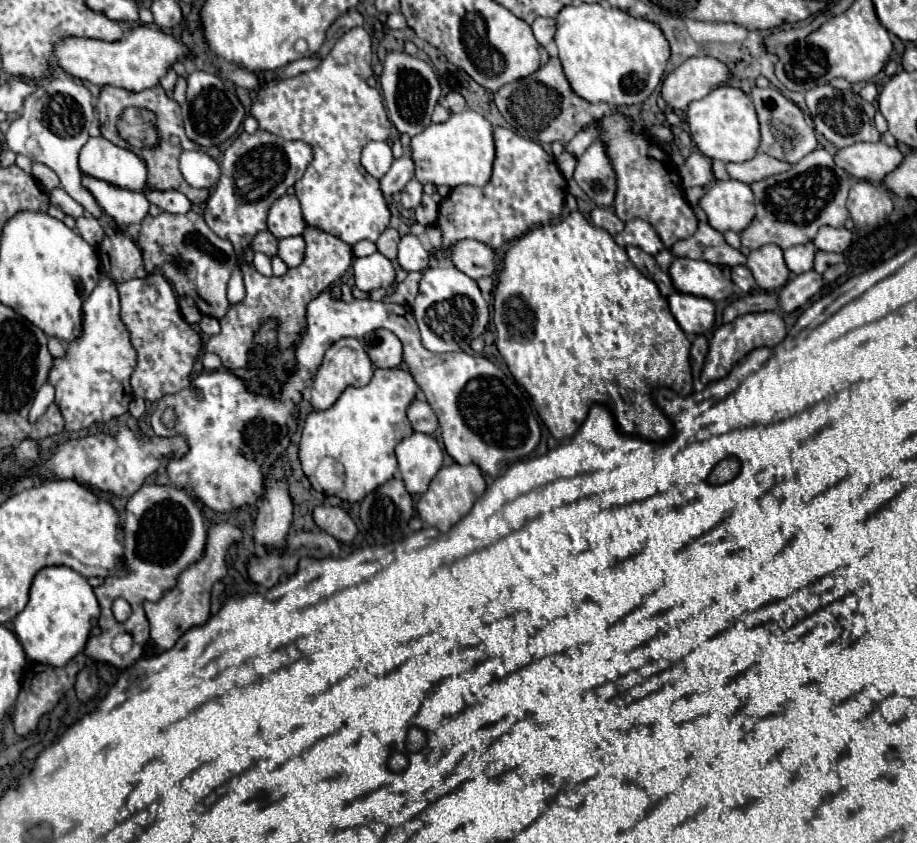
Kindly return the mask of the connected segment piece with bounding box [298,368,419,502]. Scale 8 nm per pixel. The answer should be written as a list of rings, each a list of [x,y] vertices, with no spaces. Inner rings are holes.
[[[377,368],[367,386],[349,386],[329,410],[311,412],[301,432],[298,454],[303,472],[311,480],[313,488],[321,492],[313,474],[325,456],[337,458],[345,466],[345,486],[337,492],[341,500],[359,502],[373,492],[373,488],[391,480],[397,472],[395,446],[413,432],[407,420],[407,408],[417,398],[417,392],[419,388],[407,370]]]

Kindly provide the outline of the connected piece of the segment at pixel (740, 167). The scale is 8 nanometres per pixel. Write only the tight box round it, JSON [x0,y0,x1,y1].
[727,152,791,184]

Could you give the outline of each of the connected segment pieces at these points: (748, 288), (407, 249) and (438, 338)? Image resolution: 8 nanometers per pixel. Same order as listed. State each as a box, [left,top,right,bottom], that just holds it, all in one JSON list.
[[731,266,757,292],[397,234,429,272],[413,266,489,354]]

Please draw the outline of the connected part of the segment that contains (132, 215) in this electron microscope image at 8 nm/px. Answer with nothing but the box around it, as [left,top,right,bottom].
[83,176,149,226]

